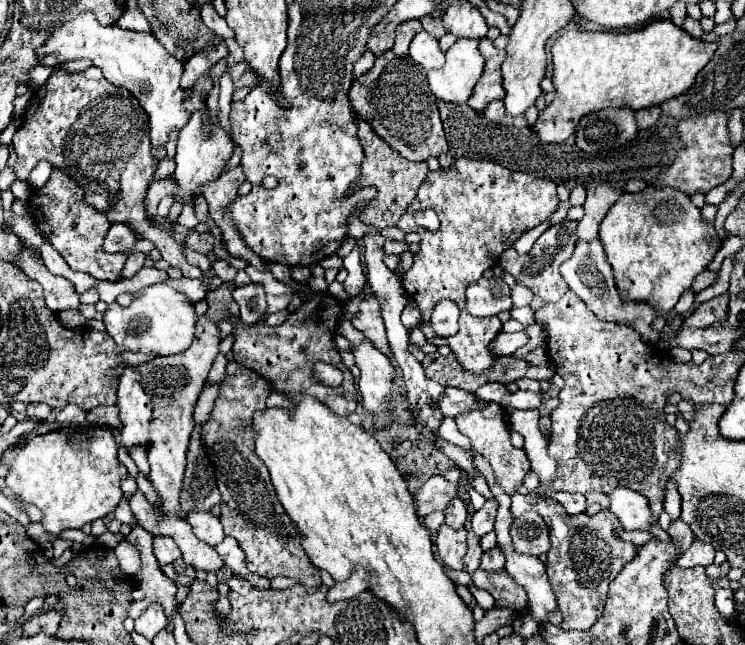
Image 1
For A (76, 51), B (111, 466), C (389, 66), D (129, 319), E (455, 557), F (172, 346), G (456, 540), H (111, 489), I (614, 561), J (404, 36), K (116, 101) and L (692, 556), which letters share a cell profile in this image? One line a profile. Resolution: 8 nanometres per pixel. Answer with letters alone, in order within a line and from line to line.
A
B H
C
D F
E G
I
J
K
L

